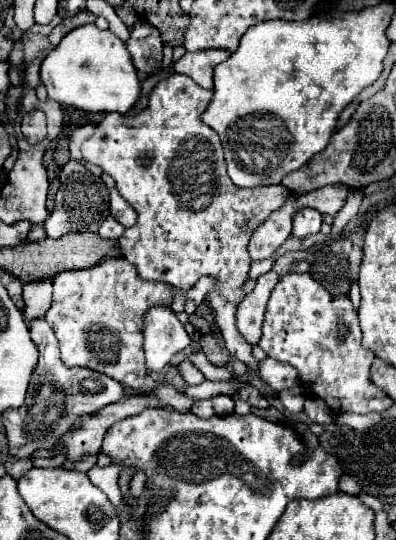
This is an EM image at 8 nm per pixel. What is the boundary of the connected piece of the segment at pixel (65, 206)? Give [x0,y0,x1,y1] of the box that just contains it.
[44,161,110,239]

